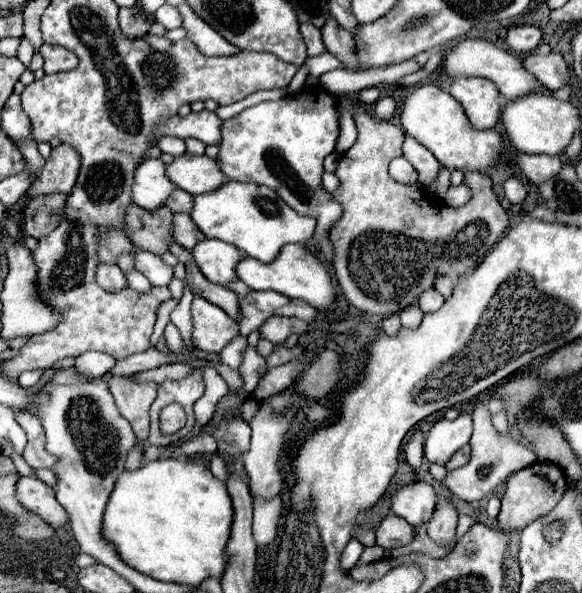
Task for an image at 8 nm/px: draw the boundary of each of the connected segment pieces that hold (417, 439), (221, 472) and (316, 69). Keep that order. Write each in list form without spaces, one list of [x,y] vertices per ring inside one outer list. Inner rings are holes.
[[[417,429],[415,434],[406,448],[406,459],[413,467],[419,467],[424,456],[423,445],[425,441],[425,435]]]
[[[216,454],[210,456],[210,470],[212,470],[222,482],[226,482],[226,478],[228,478],[228,468],[226,468],[226,464],[224,464],[220,458],[216,458]]]
[[[325,52],[324,54],[316,57],[307,57],[304,64],[309,68],[312,77],[317,78],[328,70],[334,70],[334,68],[342,68],[342,64],[332,56],[331,53]]]

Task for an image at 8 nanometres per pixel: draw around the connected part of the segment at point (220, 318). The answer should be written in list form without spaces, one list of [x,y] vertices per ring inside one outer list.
[[[195,295],[191,305],[191,314],[193,320],[192,340],[194,340],[194,346],[196,348],[202,348],[204,352],[220,352],[232,338],[236,338],[240,334],[238,322],[232,322],[230,316],[222,308],[214,306],[214,304],[211,304],[201,296]]]

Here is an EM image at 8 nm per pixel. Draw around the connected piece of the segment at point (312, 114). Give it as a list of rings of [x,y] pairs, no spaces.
[[[320,84],[314,86],[304,86],[296,94],[288,94],[276,102],[262,102],[258,106],[246,108],[238,116],[226,120],[222,124],[222,142],[220,142],[220,154],[218,154],[218,164],[220,170],[230,178],[230,180],[240,180],[240,182],[256,182],[264,184],[272,190],[278,192],[278,196],[296,212],[312,216],[318,226],[316,226],[316,236],[312,238],[312,246],[320,250],[320,254],[332,262],[332,244],[328,240],[328,232],[332,224],[340,218],[340,204],[332,198],[330,192],[324,190],[322,186],[322,174],[324,174],[324,158],[334,152],[336,140],[338,140],[338,100],[324,90]]]

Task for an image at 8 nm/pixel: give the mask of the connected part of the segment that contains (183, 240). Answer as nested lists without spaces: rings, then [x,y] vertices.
[[[174,214],[174,226],[172,226],[174,240],[184,246],[186,250],[192,250],[200,240],[206,240],[206,236],[198,230],[198,226],[190,220],[190,214]]]

